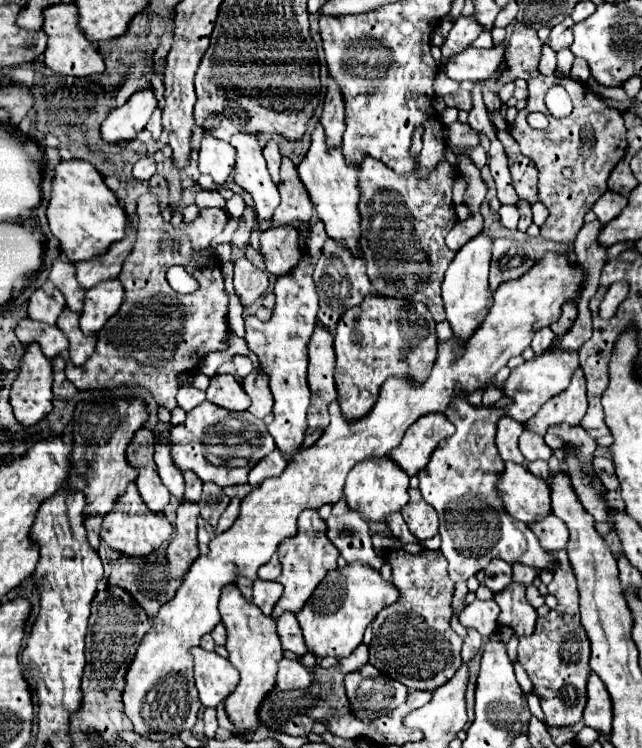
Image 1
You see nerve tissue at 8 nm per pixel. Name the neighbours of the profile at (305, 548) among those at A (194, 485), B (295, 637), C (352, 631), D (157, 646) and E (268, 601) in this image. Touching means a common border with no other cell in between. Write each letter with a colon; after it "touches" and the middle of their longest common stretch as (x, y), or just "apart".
A: apart
B: touches (286, 611)
C: touches (314, 589)
D: touches (297, 526)
E: touches (279, 597)

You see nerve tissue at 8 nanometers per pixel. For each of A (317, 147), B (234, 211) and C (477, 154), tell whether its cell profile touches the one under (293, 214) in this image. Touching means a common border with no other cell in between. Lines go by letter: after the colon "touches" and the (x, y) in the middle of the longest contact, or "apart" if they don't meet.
A: touches (305, 189)
B: apart
C: apart

